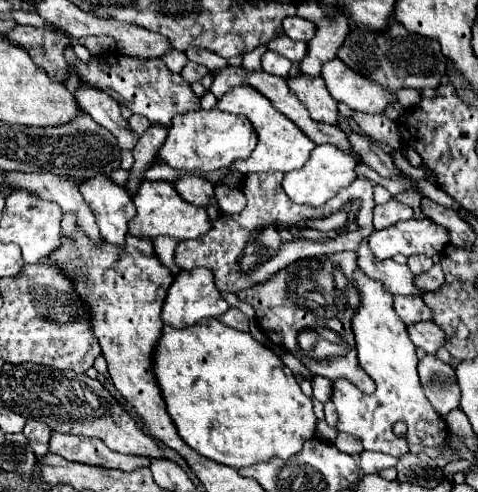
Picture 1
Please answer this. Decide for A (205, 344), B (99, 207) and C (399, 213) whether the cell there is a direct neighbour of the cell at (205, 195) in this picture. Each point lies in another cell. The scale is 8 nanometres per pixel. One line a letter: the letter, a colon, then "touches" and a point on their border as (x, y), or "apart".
A: apart
B: apart
C: apart

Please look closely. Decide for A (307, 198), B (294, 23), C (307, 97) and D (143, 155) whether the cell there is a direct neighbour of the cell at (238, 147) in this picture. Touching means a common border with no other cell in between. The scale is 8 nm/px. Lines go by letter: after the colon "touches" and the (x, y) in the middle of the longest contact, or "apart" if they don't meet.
A: apart
B: apart
C: apart
D: touches (162, 142)

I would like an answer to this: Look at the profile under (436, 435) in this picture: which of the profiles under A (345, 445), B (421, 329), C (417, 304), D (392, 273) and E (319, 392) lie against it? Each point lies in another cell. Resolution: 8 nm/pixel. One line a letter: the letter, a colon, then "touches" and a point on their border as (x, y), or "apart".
A: touches (355, 436)
B: touches (409, 337)
C: touches (397, 313)
D: touches (376, 280)
E: touches (331, 389)

